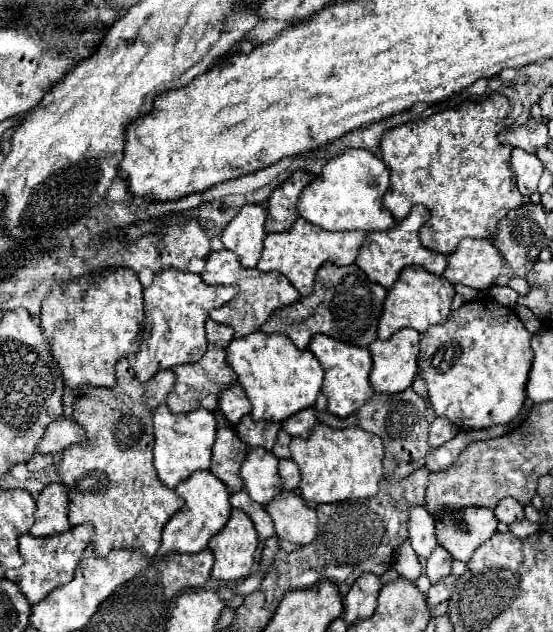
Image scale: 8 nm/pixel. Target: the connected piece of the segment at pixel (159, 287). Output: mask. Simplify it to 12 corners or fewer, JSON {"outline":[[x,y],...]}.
{"outline":[[162,270],[144,288],[140,382],[198,362],[204,322],[238,294]]}

